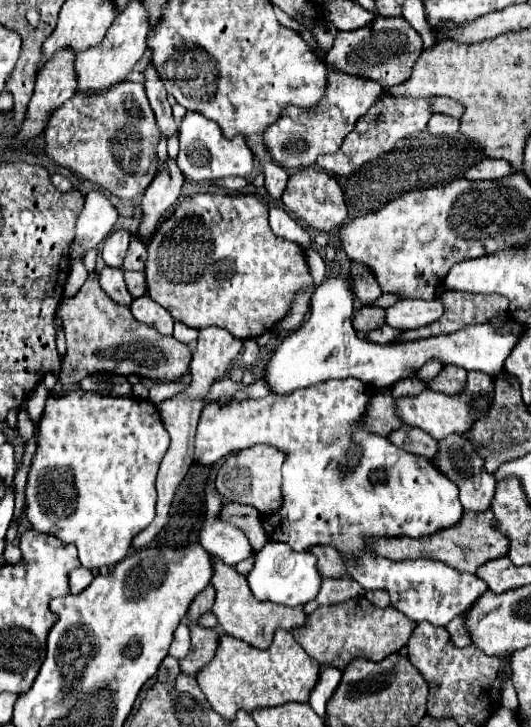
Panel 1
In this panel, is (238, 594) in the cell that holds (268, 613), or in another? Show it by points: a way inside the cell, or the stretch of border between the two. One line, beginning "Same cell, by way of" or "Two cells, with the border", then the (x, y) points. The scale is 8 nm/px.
Same cell, by way of (251, 610)

